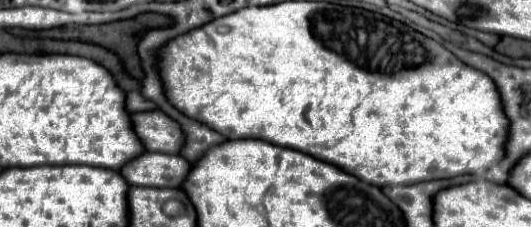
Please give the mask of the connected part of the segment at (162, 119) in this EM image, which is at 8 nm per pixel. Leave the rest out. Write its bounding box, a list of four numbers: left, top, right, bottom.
[130,111,184,153]

